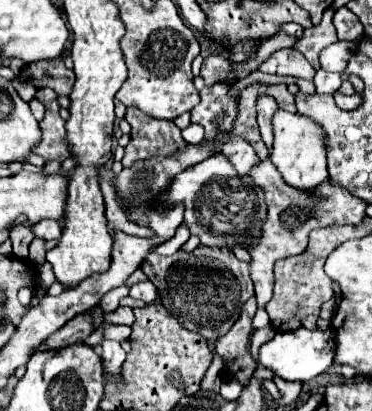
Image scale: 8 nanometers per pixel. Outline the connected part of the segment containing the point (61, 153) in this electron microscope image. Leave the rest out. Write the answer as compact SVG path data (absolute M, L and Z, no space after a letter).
M43 87L37 89L37 99L43 101L47 113L45 119L41 121L41 129L43 129L43 141L39 143L39 149L35 149L37 155L43 155L47 161L59 159L65 161L67 157L71 157L71 147L67 143L67 127L65 127L65 119L59 115L61 107L57 103L57 95Z

